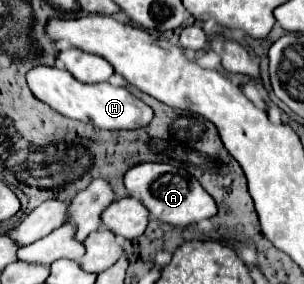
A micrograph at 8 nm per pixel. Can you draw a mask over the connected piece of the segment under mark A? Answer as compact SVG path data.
M167 163L135 165L133 169L125 173L125 187L131 197L137 197L151 211L151 215L175 227L185 227L185 225L197 223L201 219L211 219L213 215L217 215L217 203L201 187L201 183L195 181L195 177L189 175L185 169L179 169Z

